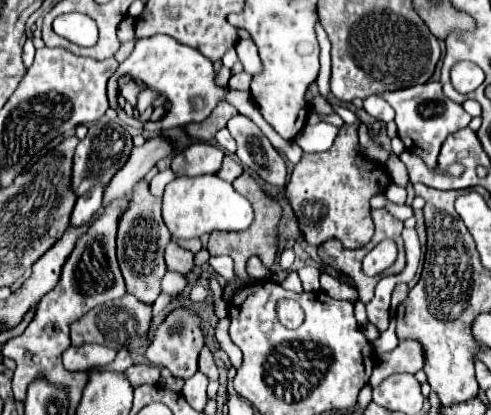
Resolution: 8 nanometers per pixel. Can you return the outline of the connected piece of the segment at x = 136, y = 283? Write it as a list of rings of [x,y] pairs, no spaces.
[[[140,180],[134,186],[132,192],[132,204],[130,210],[122,216],[122,226],[118,226],[118,262],[120,270],[126,280],[126,290],[136,296],[144,304],[154,304],[154,300],[160,296],[160,280],[166,274],[166,264],[164,264],[164,248],[172,240],[164,220],[162,220],[162,200],[152,196],[148,190],[148,182]]]

